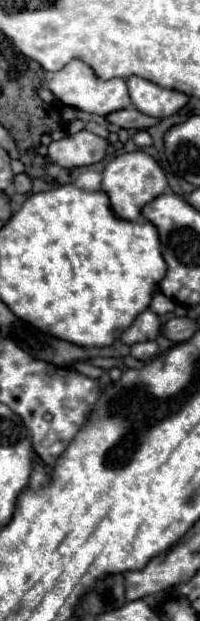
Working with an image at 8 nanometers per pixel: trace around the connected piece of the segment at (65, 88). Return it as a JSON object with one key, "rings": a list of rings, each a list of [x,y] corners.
{"rings":[[[72,61],[68,63],[64,69],[56,71],[56,73],[48,73],[46,75],[46,87],[64,103],[64,105],[70,105],[70,107],[76,107],[80,111],[86,111],[86,113],[94,113],[94,115],[110,115],[114,111],[120,111],[120,109],[128,109],[132,107],[132,101],[130,101],[130,95],[128,95],[128,87],[126,87],[126,81],[124,79],[110,79],[110,81],[102,81],[94,75],[94,71],[80,63],[80,61]]]}

